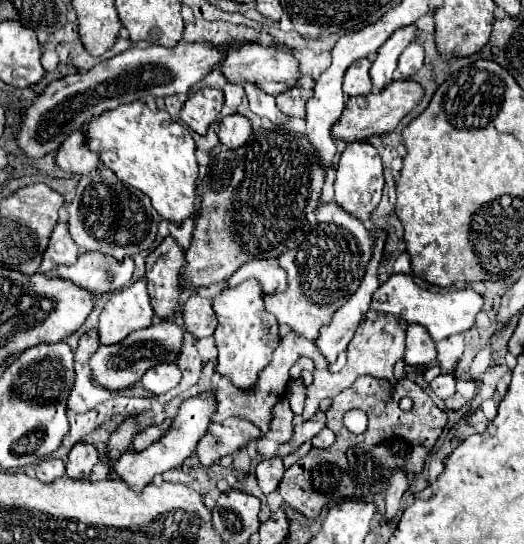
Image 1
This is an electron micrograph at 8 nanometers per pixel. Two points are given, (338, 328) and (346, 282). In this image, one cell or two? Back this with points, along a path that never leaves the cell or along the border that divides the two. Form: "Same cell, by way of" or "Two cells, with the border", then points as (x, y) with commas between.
Two cells, with the border (315, 341), (319, 338), (320, 330), (332, 321), (334, 314), (358, 289), (362, 278), (364, 278), (366, 266), (372, 257), (373, 237)

